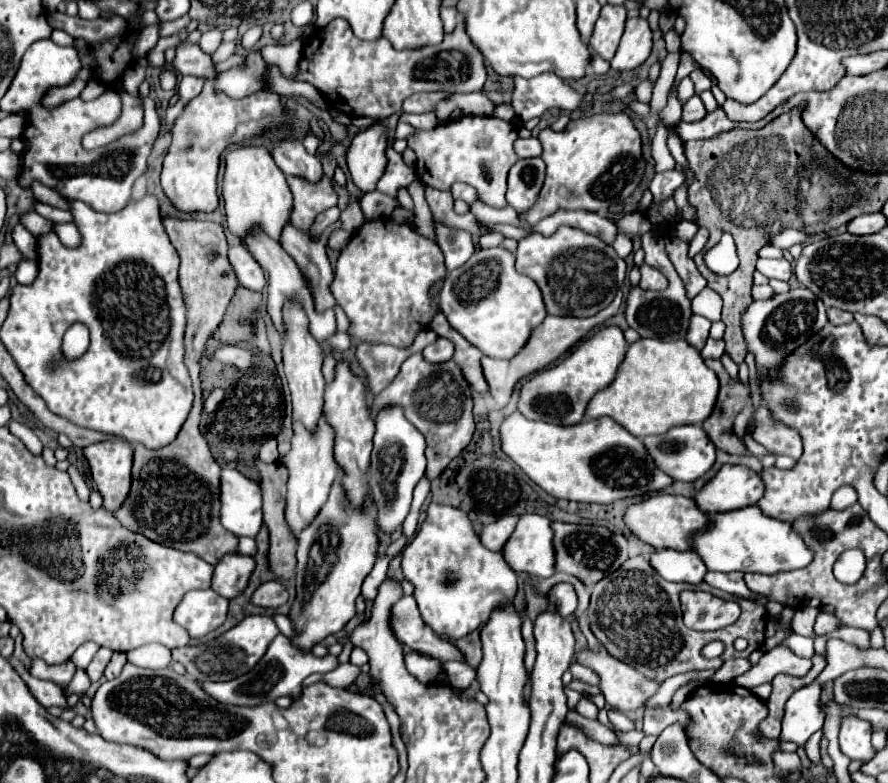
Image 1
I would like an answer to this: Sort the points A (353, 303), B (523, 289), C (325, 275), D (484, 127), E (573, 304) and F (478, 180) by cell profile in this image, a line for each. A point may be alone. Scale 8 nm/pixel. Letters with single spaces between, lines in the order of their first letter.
A
B
C
D F
E

